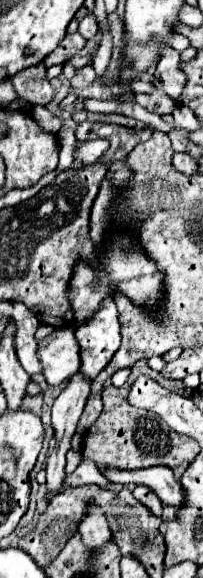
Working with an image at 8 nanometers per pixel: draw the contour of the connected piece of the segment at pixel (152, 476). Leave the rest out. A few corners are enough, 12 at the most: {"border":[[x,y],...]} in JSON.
{"border":[[166,466],[106,470],[110,482],[148,486],[180,510],[184,488]]}

